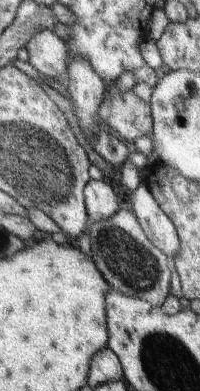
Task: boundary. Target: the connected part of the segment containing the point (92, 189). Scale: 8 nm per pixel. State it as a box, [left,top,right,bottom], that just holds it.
[85,178,120,222]

